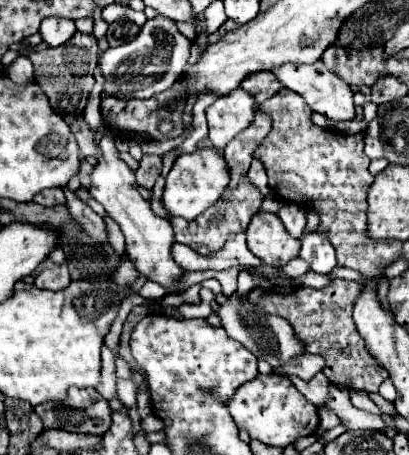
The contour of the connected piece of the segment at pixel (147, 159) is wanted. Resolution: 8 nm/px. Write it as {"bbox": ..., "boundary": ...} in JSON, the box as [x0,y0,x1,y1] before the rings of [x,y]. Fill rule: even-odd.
{"bbox":[137,154,163,188],"boundary":[[[145,154],[139,162],[139,168],[137,168],[137,182],[145,188],[153,188],[157,176],[161,174],[161,168],[163,168],[163,160],[161,156],[151,156],[151,154]]]}

